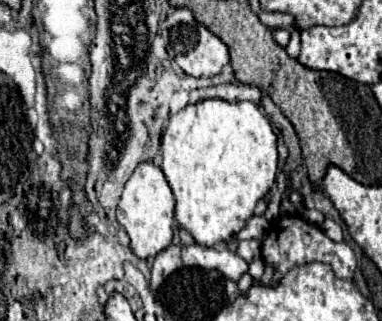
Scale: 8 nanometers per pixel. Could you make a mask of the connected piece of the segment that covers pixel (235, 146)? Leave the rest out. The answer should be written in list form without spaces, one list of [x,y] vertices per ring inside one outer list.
[[[204,99],[186,105],[182,111],[170,115],[162,133],[162,171],[176,199],[176,221],[180,227],[192,233],[198,245],[214,245],[216,241],[228,241],[238,233],[252,217],[256,203],[270,191],[278,171],[278,139],[272,123],[264,115],[262,107],[250,101],[224,101]]]

